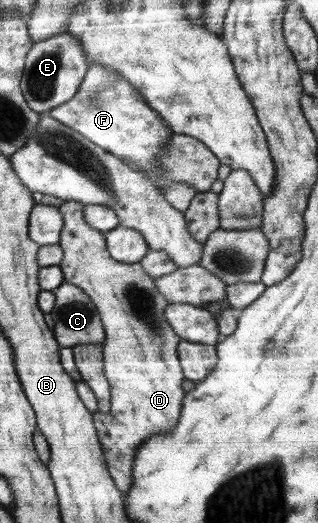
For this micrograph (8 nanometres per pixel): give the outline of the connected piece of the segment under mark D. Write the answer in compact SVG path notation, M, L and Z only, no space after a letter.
M74 199L65 200L59 209L64 216L64 228L60 232L60 243L63 252L61 270L64 282L75 284L84 290L95 302L100 312L100 320L107 330L107 338L103 342L104 373L110 385L110 409L108 413L96 414L96 432L100 437L104 455L107 457L108 471L121 492L126 492L132 485L132 464L136 452L143 442L152 434L166 433L179 422L186 395L183 382L187 379L180 365L179 344L182 337L165 321L165 308L168 300L156 288L156 282L145 273L139 263L121 263L113 260L108 252L106 232L94 229L84 219L82 202Z

